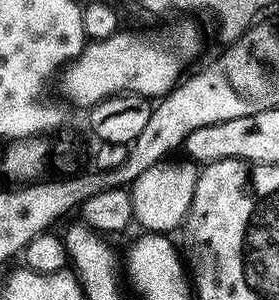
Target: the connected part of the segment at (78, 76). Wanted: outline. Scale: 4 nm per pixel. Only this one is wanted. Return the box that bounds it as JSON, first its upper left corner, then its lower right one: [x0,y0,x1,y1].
[61,24,202,110]

